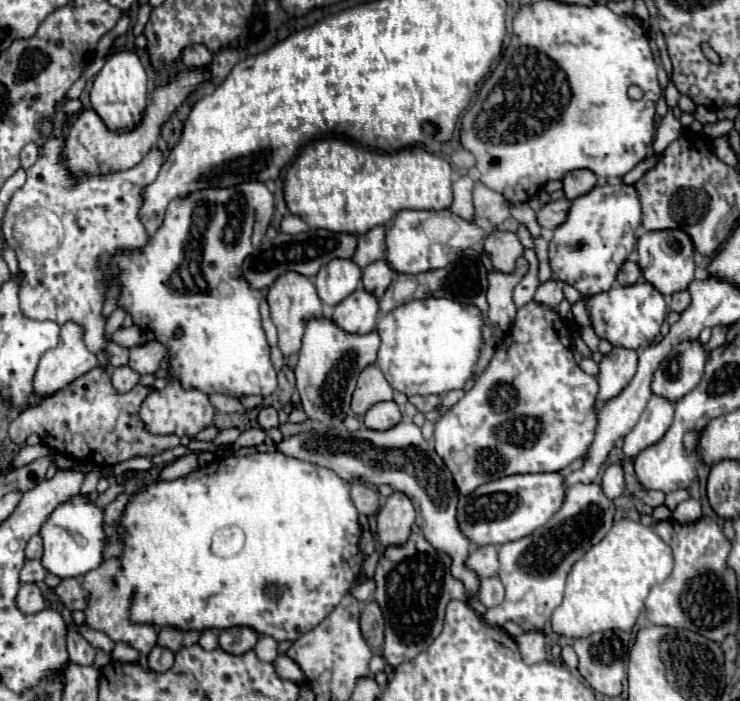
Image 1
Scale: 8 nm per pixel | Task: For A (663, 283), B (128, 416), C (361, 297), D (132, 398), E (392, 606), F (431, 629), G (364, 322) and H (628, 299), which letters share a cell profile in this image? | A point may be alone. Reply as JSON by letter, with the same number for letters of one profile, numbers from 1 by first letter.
{"A":1,"B":2,"C":3,"D":2,"E":4,"F":4,"G":3,"H":5}

